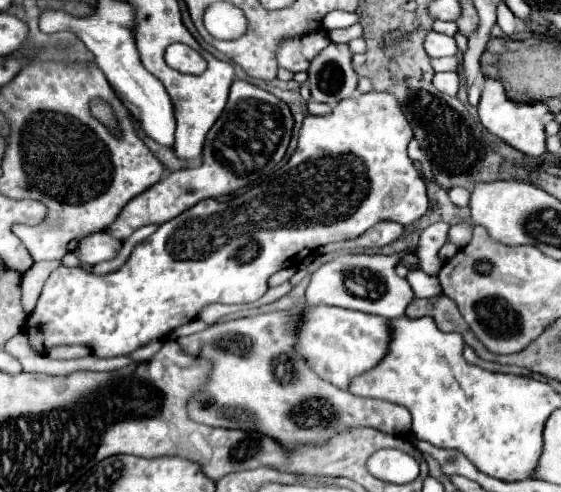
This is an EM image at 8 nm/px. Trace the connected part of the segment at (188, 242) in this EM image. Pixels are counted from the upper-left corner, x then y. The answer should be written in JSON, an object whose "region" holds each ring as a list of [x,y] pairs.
{"region":[[[368,92],[368,94],[362,94],[354,100],[344,100],[340,102],[332,114],[328,116],[306,116],[304,118],[304,124],[300,128],[300,138],[298,138],[298,148],[294,150],[292,158],[280,168],[276,170],[274,174],[274,180],[268,178],[268,180],[262,180],[260,184],[254,184],[250,190],[246,190],[244,194],[238,194],[238,196],[232,196],[224,202],[220,200],[214,200],[214,198],[208,198],[208,200],[202,200],[198,202],[196,206],[192,206],[192,210],[186,210],[182,212],[180,216],[168,220],[166,224],[162,224],[146,242],[138,244],[128,262],[112,272],[112,274],[104,274],[104,276],[94,276],[94,274],[88,274],[88,270],[82,270],[82,268],[66,268],[66,266],[60,266],[56,268],[50,278],[46,280],[44,284],[44,290],[38,298],[38,304],[34,308],[34,312],[30,314],[30,318],[26,320],[26,334],[30,338],[30,344],[36,348],[36,352],[44,354],[48,348],[56,346],[56,344],[84,344],[88,348],[92,348],[92,354],[100,356],[100,358],[110,358],[110,356],[124,356],[124,354],[130,354],[132,350],[136,350],[138,346],[144,346],[146,342],[150,340],[156,340],[156,338],[166,338],[166,334],[170,330],[174,330],[176,326],[180,324],[186,324],[190,320],[194,320],[198,316],[198,312],[206,306],[206,304],[214,304],[214,302],[220,302],[220,304],[248,304],[248,302],[256,302],[266,290],[268,290],[268,278],[282,270],[282,268],[288,268],[288,266],[294,266],[300,264],[312,250],[316,250],[318,246],[324,246],[328,242],[338,242],[338,240],[348,240],[348,238],[356,238],[360,234],[364,234],[370,226],[374,226],[376,222],[380,220],[394,220],[394,222],[400,222],[402,226],[410,226],[414,224],[418,218],[422,218],[428,210],[428,196],[426,196],[426,182],[422,180],[420,172],[416,170],[414,162],[408,158],[406,154],[406,148],[408,148],[408,142],[412,140],[412,128],[408,126],[408,120],[404,118],[404,112],[400,110],[400,104],[396,102],[396,98],[392,98],[392,94],[388,92]]]}

